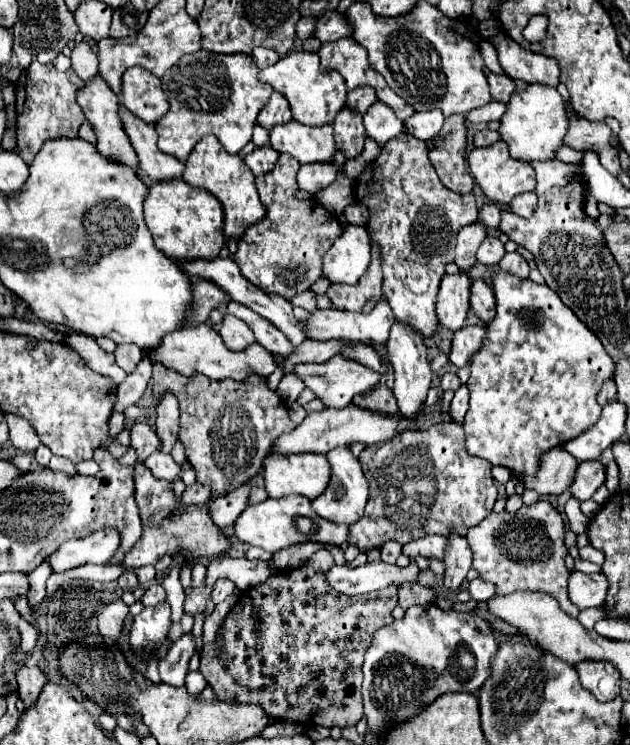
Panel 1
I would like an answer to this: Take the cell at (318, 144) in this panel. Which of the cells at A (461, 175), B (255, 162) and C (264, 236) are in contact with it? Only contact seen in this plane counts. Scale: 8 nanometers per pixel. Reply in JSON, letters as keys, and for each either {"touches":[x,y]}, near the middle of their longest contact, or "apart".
{"A":"apart","B":{"touches":[274,148]},"C":{"touches":[292,156]}}

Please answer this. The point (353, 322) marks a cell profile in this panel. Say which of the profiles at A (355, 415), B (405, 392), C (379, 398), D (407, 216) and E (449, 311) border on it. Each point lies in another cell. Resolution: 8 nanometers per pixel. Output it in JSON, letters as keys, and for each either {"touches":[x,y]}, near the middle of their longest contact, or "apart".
{"A":"apart","B":{"touches":[389,331]},"C":"apart","D":{"touches":[390,307]},"E":"apart"}

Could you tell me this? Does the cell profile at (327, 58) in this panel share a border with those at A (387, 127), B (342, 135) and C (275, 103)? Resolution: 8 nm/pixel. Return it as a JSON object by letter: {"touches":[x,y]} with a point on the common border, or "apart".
{"A":{"touches":[391,108]},"B":"apart","C":"apart"}

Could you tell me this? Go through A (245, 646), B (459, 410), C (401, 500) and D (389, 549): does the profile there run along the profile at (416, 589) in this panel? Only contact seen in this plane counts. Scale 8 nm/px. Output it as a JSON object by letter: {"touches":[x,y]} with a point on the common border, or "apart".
{"A":{"touches":[397,595]},"B":"apart","C":"apart","D":"apart"}

